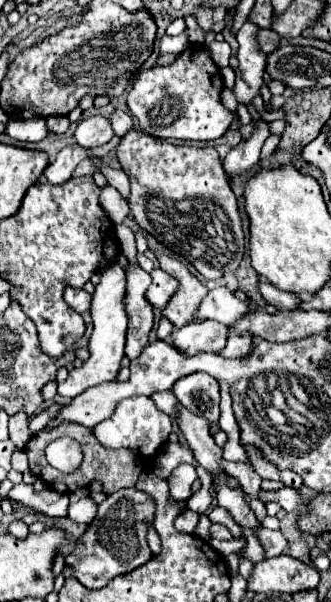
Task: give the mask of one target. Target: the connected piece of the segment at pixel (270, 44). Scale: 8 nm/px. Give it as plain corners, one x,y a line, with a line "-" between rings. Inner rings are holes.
262,29
262,31
258,33
258,41
260,41
260,49
262,49
264,53
272,53
272,51
280,45
282,37
280,37
276,31

